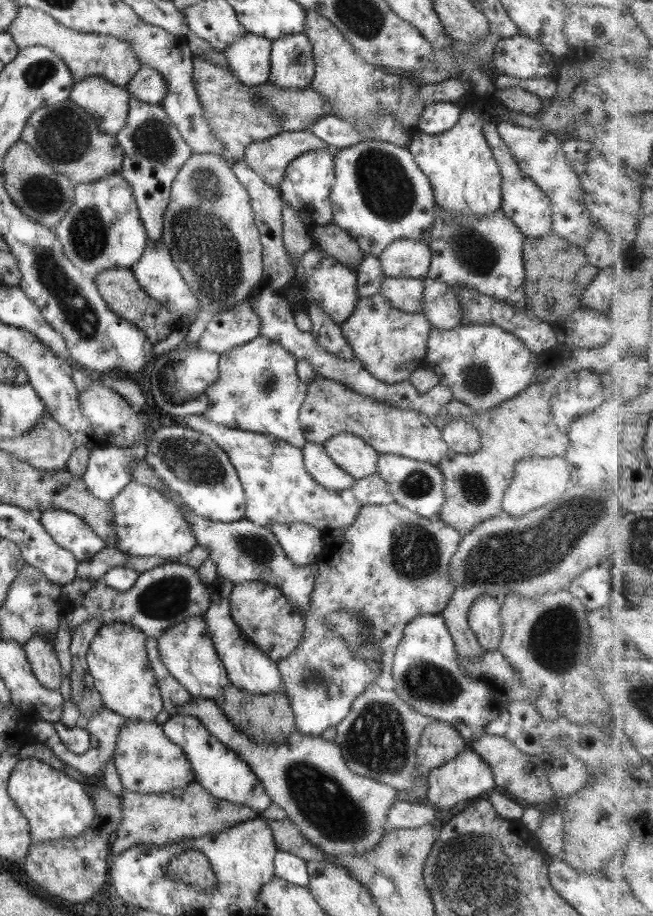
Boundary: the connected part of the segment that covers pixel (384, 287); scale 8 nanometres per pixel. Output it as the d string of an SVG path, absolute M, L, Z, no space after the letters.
M385 277L378 286L378 292L397 310L407 313L422 310L422 279Z

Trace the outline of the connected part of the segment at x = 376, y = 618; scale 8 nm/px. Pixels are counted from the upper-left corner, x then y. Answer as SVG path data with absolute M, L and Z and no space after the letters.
M395 501L386 505L365 505L355 515L354 522L337 540L329 556L319 557L315 563L317 572L315 586L309 596L308 611L302 617L303 634L295 650L285 659L276 662L283 681L282 691L288 698L296 731L305 735L321 734L333 728L349 712L351 703L367 686L375 684L380 670L373 670L367 662L355 660L346 642L324 623L326 614L346 608L358 612L362 624L368 626L368 640L373 640L382 655L385 650L396 648L401 640L404 626L419 615L439 615L451 599L449 560L457 551L461 534L445 525L440 518L421 518Z

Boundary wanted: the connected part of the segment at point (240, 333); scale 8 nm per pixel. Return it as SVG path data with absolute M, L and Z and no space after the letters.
M246 299L232 306L231 310L212 315L206 320L206 323L205 330L203 330L195 345L201 350L219 355L234 346L241 346L259 335L259 317L251 310Z

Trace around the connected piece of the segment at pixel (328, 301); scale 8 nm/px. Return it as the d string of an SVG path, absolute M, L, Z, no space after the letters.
M316 248L306 250L298 260L294 279L296 290L304 298L303 306L314 302L337 326L343 324L351 316L359 299L356 293L356 271L335 262Z

